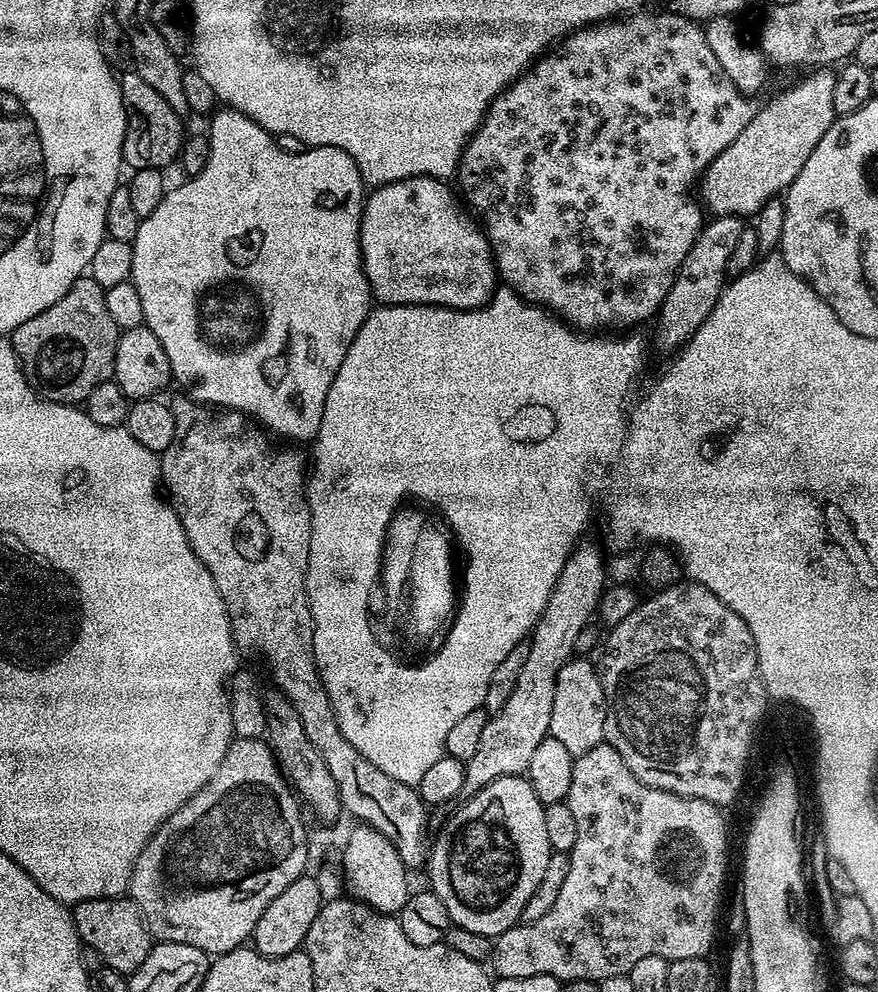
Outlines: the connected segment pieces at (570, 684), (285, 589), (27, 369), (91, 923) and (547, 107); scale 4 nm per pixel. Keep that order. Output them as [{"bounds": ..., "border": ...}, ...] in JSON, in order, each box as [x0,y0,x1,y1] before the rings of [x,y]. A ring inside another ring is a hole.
[{"bounds":[548,658,606,758],"border":[[[573,658],[558,670],[558,682],[554,686],[554,711],[550,713],[548,735],[558,738],[573,758],[594,750],[594,746],[605,743],[606,694],[600,681],[600,672],[588,658]]]},{"bounds":[159,398,429,870],"border":[[[179,398],[180,400],[171,401],[170,407],[174,414],[174,442],[159,457],[160,478],[163,491],[170,501],[172,508],[178,514],[182,522],[182,530],[186,532],[186,538],[194,550],[194,554],[210,570],[210,578],[214,578],[214,586],[218,586],[220,597],[224,599],[224,605],[228,607],[228,616],[232,619],[232,636],[236,639],[237,649],[241,653],[253,652],[256,656],[268,660],[268,672],[272,675],[271,683],[280,689],[282,694],[298,710],[298,718],[302,718],[302,727],[306,730],[306,738],[310,738],[310,743],[314,745],[314,750],[322,754],[322,762],[330,769],[330,775],[334,777],[334,782],[338,782],[338,794],[340,795],[340,807],[345,813],[353,816],[353,821],[368,824],[374,830],[378,830],[394,846],[398,852],[398,858],[402,858],[405,868],[415,870],[423,869],[426,864],[426,841],[429,839],[428,832],[424,827],[428,824],[428,812],[423,800],[420,799],[417,789],[411,784],[403,784],[390,774],[378,770],[374,762],[366,762],[350,742],[342,734],[338,722],[334,718],[332,709],[332,697],[326,694],[324,689],[324,677],[321,673],[319,663],[316,659],[316,649],[314,647],[314,617],[312,606],[308,603],[308,559],[310,558],[310,532],[312,531],[312,515],[308,509],[308,498],[306,495],[306,456],[299,452],[299,447],[284,446],[288,448],[275,448],[266,435],[265,429],[261,425],[253,422],[243,412],[233,412],[231,410],[217,410],[212,406],[197,404],[194,400]]]},{"bounds":[10,275,122,406],"border":[[[92,275],[79,276],[74,286],[70,286],[70,290],[66,290],[66,294],[62,294],[62,298],[54,302],[54,306],[42,310],[42,314],[34,314],[34,318],[22,322],[22,326],[12,331],[10,337],[12,349],[20,358],[20,367],[24,369],[24,376],[44,399],[59,404],[80,406],[90,394],[90,390],[94,390],[94,386],[98,386],[103,380],[113,379],[116,347],[122,330],[106,311],[104,290],[101,284],[94,282]]]},{"bounds":[71,899,154,974],"border":[[[132,899],[83,900],[71,909],[71,913],[81,945],[98,950],[107,967],[121,974],[130,974],[138,970],[142,962],[146,962],[146,954],[151,950],[154,940],[148,931],[148,925],[144,923],[140,908]]]},{"bounds":[459,10,754,334],"border":[[[672,10],[648,11],[624,14],[571,32],[559,47],[539,57],[528,71],[493,98],[484,120],[460,155],[459,191],[462,196],[464,191],[463,199],[476,207],[475,215],[482,221],[483,231],[492,247],[492,259],[496,262],[499,279],[524,300],[540,305],[565,324],[589,334],[601,330],[632,330],[635,324],[648,319],[651,321],[659,313],[660,304],[666,294],[670,294],[670,286],[686,254],[690,254],[690,246],[694,246],[706,223],[701,201],[694,196],[692,200],[688,191],[691,188],[693,191],[710,162],[714,162],[714,158],[718,158],[718,154],[722,154],[722,150],[726,150],[742,130],[746,130],[746,122],[750,122],[754,111],[753,101],[743,96],[734,82],[726,78],[722,66],[718,66],[718,58],[714,58],[714,50],[710,50],[710,42],[706,42],[706,34],[697,21]]]}]

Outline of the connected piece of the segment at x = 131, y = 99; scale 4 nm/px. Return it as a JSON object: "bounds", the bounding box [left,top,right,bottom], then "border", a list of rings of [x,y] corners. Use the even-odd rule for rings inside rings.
{"bounds":[119,70,186,169],"border":[[[128,70],[125,76],[119,77],[120,93],[122,102],[126,110],[126,130],[124,131],[124,158],[123,163],[129,164],[129,169],[138,168],[158,168],[167,169],[167,164],[177,159],[180,155],[180,147],[184,145],[186,131],[181,113],[176,112],[154,90],[154,86],[149,86],[135,70]]]}

